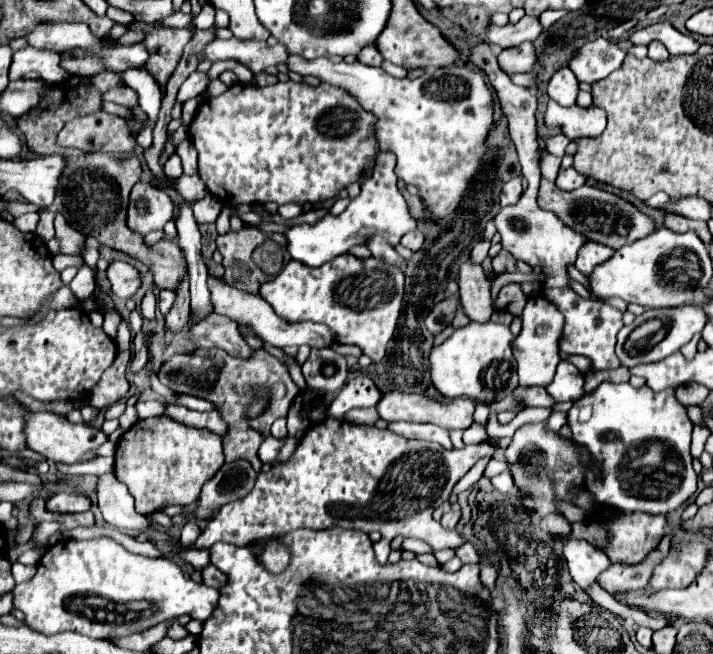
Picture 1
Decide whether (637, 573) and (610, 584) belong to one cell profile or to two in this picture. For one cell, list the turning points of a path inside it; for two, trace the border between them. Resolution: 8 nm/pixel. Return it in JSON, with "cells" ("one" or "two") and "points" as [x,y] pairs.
{"cells":"one","points":[[625,577]]}

